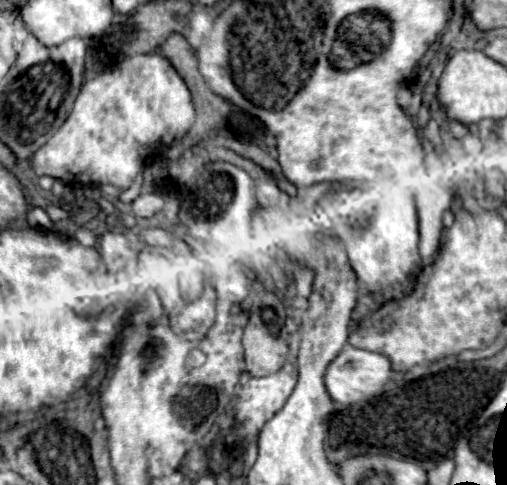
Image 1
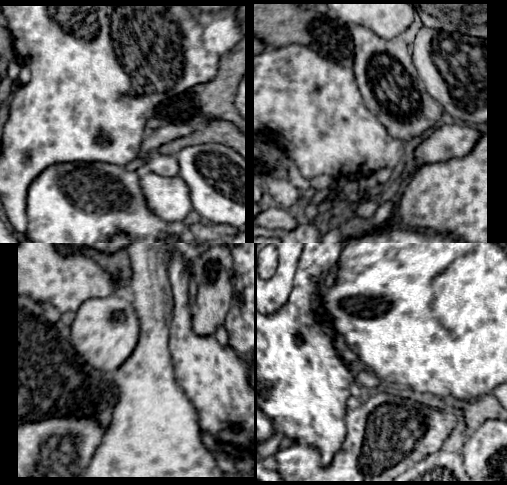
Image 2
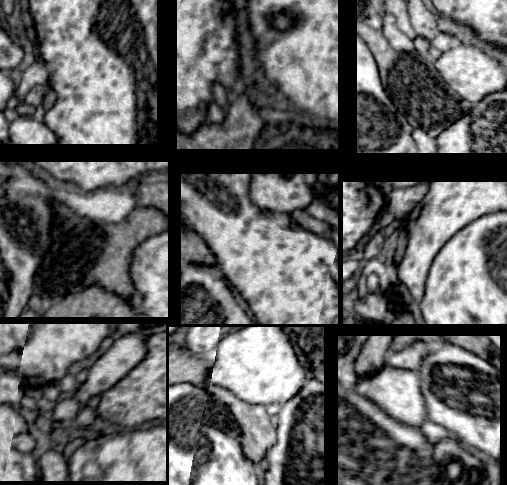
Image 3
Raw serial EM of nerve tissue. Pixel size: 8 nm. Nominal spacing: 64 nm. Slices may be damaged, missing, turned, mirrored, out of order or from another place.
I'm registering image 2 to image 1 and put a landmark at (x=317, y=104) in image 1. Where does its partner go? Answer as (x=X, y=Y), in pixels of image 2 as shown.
(x=105, y=80)

